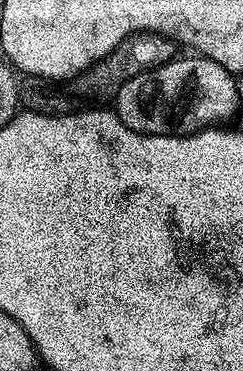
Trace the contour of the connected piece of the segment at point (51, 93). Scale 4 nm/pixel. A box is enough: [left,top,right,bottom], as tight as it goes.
[18,34,176,114]

